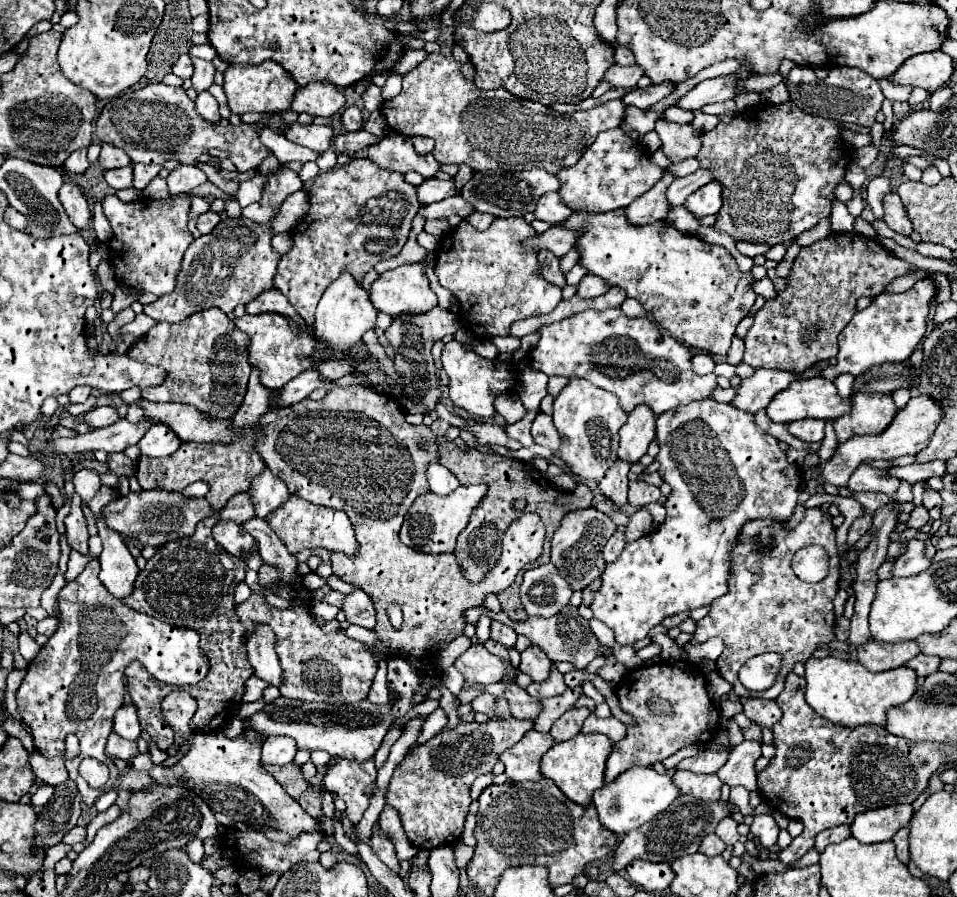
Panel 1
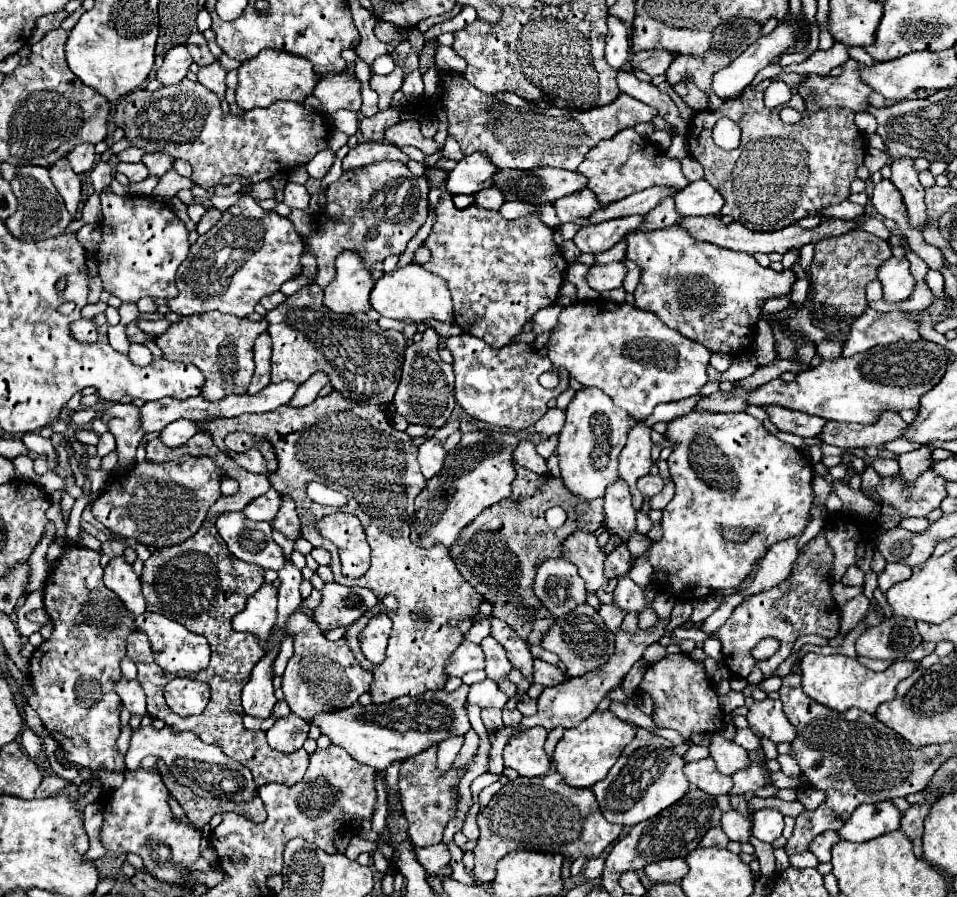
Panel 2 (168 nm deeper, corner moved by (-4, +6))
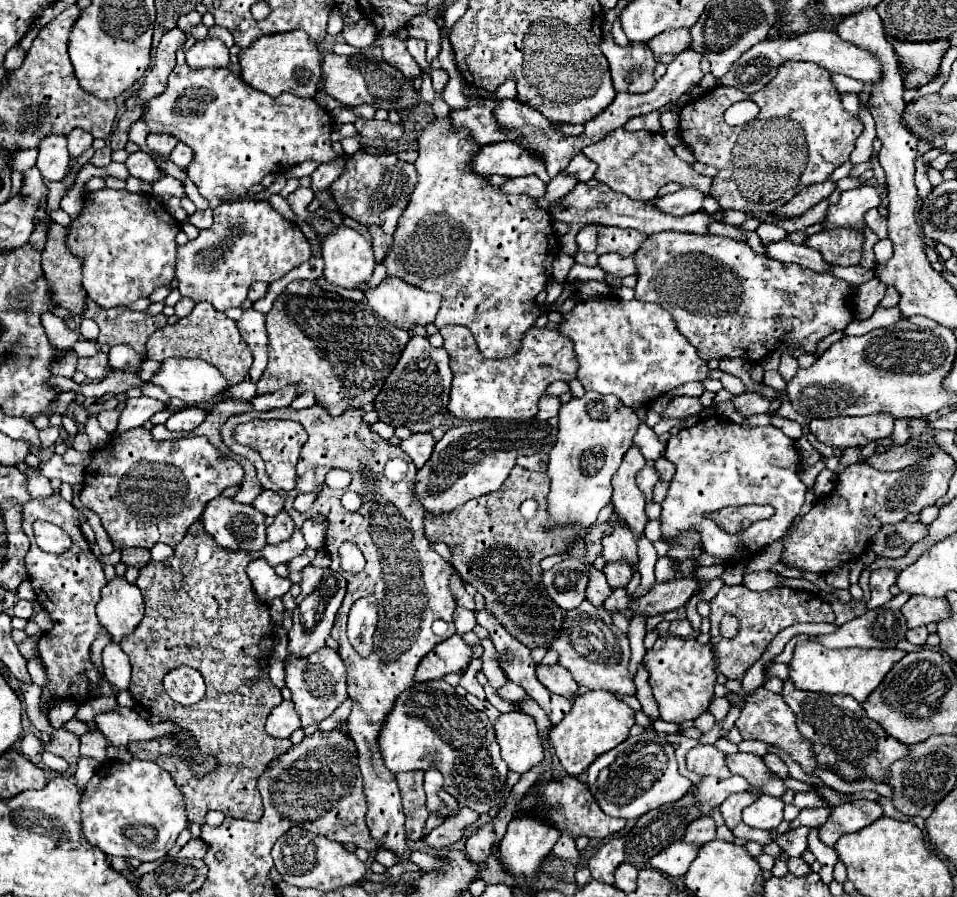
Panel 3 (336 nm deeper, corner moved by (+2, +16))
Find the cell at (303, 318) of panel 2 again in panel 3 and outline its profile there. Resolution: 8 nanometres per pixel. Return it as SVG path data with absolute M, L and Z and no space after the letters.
M294 280L284 288L284 292L274 300L272 310L266 314L266 330L268 366L256 384L256 394L272 394L288 384L302 384L302 394L308 390L314 392L316 404L326 408L330 416L340 416L348 408L370 404L410 340L408 332L384 322L366 302L354 302L336 292L324 292L310 280Z

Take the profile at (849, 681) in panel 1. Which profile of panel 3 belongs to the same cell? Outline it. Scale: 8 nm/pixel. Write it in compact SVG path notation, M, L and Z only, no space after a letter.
M798 642L792 654L792 660L788 664L790 668L790 680L800 690L810 692L822 692L822 694L848 694L856 698L858 702L864 702L868 694L884 680L884 676L890 672L890 668L904 658L906 652L896 648L886 650L860 650L860 648L848 648L848 650L828 650L816 642Z

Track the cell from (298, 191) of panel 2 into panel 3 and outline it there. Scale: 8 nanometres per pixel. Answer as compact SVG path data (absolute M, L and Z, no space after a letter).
M298 188L288 196L288 204L294 210L294 214L298 214L304 220L308 220L310 218L308 204L312 202L312 198L314 198L314 192L310 188Z

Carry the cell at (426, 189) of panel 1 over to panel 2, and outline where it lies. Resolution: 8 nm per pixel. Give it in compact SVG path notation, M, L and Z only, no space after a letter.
M470 154L464 156L454 170L450 170L446 178L446 188L450 194L474 194L478 190L492 186L494 164L486 158L486 154Z

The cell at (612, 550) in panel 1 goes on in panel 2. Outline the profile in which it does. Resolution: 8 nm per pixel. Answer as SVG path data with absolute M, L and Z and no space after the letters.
M620 544L606 556L604 574L608 578L618 578L620 574L624 574L628 570L630 570L630 552L628 552L626 544Z

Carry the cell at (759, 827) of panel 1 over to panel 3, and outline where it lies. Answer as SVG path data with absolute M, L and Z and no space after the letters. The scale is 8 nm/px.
M760 796L754 804L742 810L742 822L748 824L750 828L760 828L760 830L774 830L782 822L782 810L784 802L780 798L772 796Z

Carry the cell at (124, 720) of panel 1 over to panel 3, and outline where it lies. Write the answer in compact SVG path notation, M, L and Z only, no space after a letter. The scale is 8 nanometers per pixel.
M108 644L102 652L102 664L104 672L110 684L114 684L118 690L128 690L130 684L130 660L122 652L118 644Z

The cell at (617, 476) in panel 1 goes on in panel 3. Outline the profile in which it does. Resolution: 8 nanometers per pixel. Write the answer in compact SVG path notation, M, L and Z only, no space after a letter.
M612 514L610 524L614 524L614 532L610 536L606 536L602 542L604 562L610 564L610 562L624 560L630 566L636 566L638 564L638 546L636 546L632 532L628 532L628 528L624 528L624 524L620 524L620 518L616 514Z

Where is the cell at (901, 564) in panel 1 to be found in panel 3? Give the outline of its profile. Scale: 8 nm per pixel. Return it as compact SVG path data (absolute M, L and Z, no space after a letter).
M890 568L884 570L884 572L874 572L870 576L870 590L872 590L872 596L870 600L866 602L866 608L872 610L872 608L878 608L882 606L884 602L888 602L892 598L890 594L890 586L896 582L896 572L892 572Z

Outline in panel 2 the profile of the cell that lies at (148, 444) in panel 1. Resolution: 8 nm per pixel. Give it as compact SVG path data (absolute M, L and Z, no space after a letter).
M174 420L170 422L162 432L160 432L160 442L164 442L168 448L176 448L182 446L184 442L188 442L194 434L198 432L198 426L192 420Z

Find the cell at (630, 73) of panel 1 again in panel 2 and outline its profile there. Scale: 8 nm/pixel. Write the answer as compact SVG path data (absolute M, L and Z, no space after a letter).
M644 50L644 52L634 54L630 66L638 68L650 76L658 76L658 74L666 74L672 60L674 60L674 56L666 54L666 50Z

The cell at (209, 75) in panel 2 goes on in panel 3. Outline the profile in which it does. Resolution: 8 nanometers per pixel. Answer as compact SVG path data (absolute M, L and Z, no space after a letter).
M206 36L204 40L196 42L192 48L186 50L186 62L196 68L206 68L206 66L228 66L230 64L230 54L228 48L220 38L210 38Z

